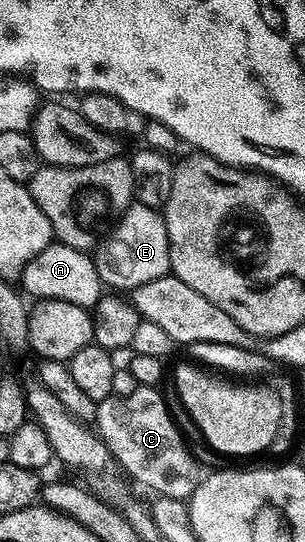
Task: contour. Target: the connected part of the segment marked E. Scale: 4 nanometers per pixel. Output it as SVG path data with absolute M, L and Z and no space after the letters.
M135 201L99 241L92 257L103 287L111 291L132 292L140 284L148 284L148 280L160 280L171 273L165 217L155 207Z

